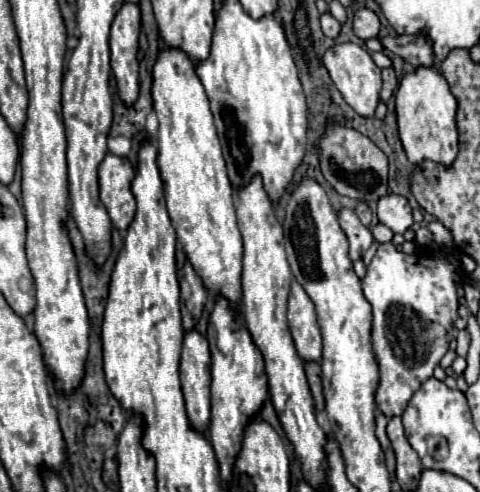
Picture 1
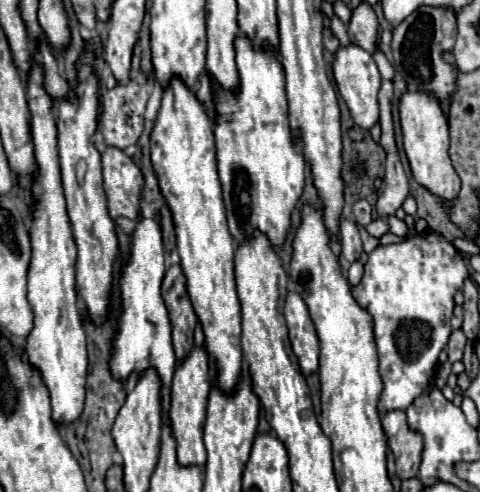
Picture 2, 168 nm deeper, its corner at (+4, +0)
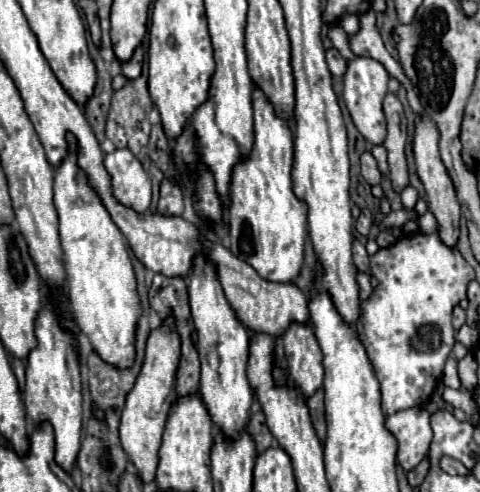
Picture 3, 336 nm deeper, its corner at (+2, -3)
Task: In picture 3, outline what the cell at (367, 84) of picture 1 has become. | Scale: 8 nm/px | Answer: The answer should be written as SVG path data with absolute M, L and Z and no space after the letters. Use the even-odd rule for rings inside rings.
M354 58L348 64L348 70L343 76L343 95L342 98L350 110L350 116L358 128L358 132L366 138L366 142L374 144L382 144L386 138L386 120L384 120L384 112L382 112L382 100L388 92L388 80L390 74L386 72L386 68L374 60L374 58Z

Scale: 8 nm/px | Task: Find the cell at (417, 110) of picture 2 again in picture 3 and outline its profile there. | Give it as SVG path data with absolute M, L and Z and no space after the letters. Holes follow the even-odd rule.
M420 116L418 124L416 124L416 136L414 136L414 158L416 158L416 168L418 168L418 176L424 184L426 190L426 198L428 198L428 208L430 212L436 216L438 220L438 234L440 240L446 246L456 246L458 244L458 236L460 236L460 204L456 200L456 192L454 192L454 184L440 160L440 152L438 152L438 130L434 126L434 122L428 120L428 116Z

